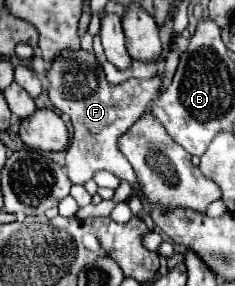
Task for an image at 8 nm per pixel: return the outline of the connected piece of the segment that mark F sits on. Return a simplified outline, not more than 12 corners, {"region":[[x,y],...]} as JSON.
{"region":[[92,51],[46,69],[70,115],[72,183],[110,171],[140,193],[118,137],[158,95],[160,77],[106,81]]}

